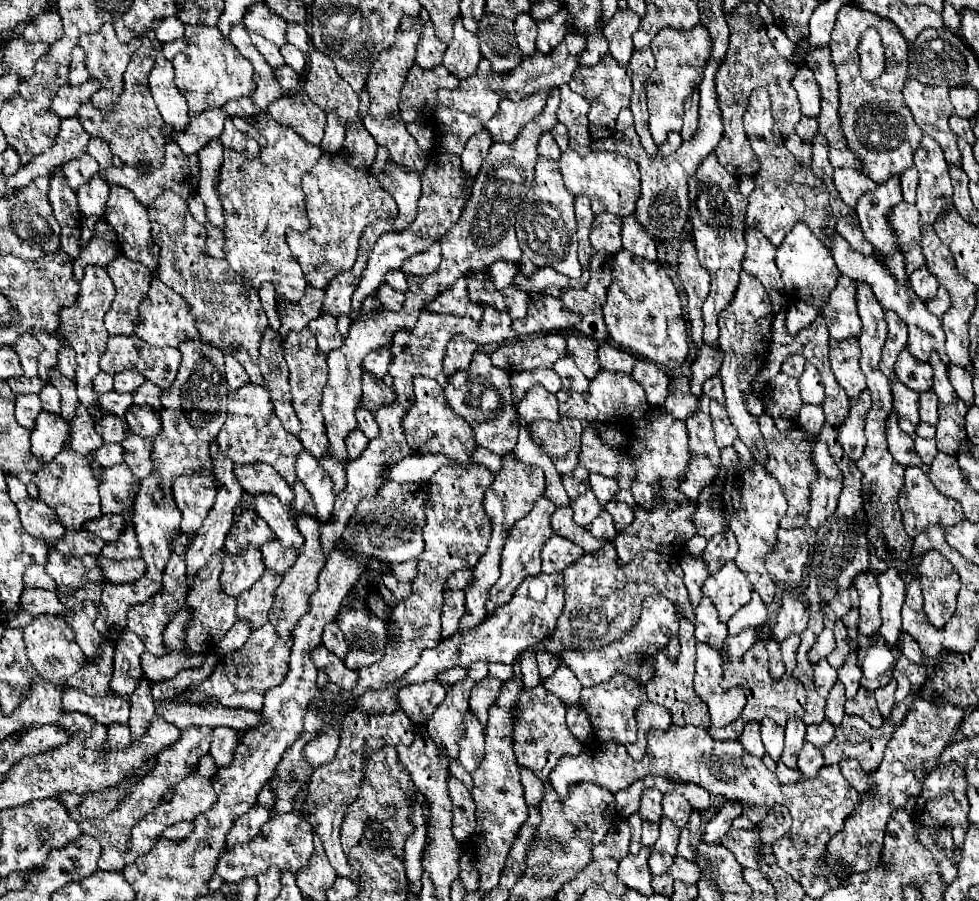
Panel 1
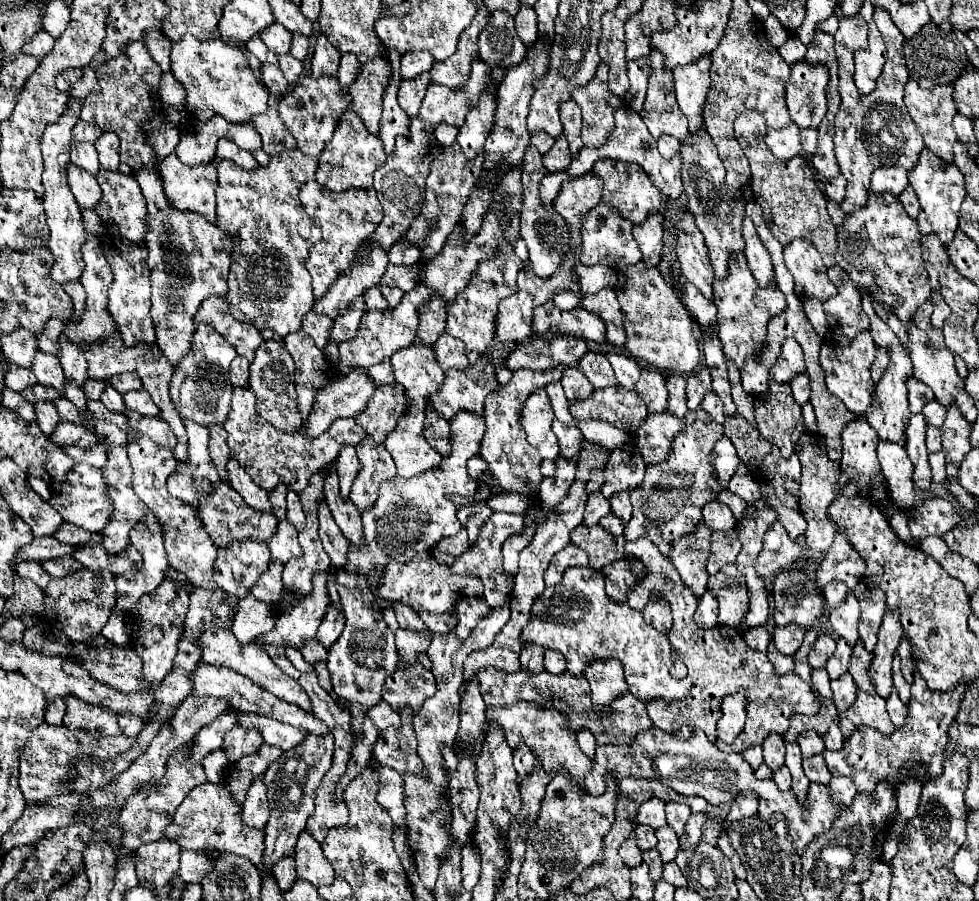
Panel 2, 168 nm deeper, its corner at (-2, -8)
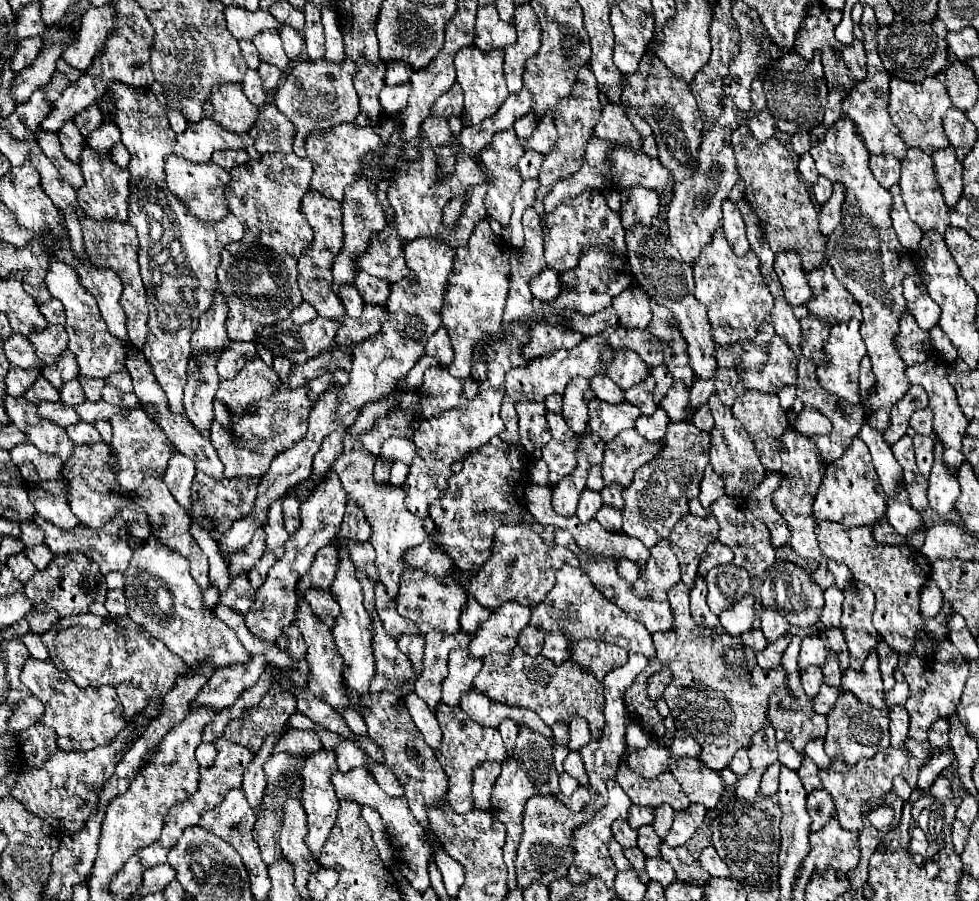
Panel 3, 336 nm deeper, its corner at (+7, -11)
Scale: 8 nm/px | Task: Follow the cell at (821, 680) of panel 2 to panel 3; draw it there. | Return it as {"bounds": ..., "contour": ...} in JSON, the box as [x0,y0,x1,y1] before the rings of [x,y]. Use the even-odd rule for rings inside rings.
{"bounds":[802,666,822,698],"contour":[[[818,666],[814,668],[808,668],[802,672],[802,686],[804,686],[804,692],[814,698],[818,694],[818,688],[822,684],[822,670]]]}

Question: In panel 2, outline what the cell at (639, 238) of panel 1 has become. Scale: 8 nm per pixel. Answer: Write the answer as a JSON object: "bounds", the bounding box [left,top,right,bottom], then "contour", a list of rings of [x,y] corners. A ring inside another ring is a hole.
{"bounds":[633,215,663,267],"contour":[[[663,215],[649,217],[647,221],[633,225],[633,237],[639,243],[639,249],[643,253],[643,263],[647,263],[649,267],[655,267],[661,259],[661,249],[663,249],[663,241],[659,241],[659,237],[663,235]]]}

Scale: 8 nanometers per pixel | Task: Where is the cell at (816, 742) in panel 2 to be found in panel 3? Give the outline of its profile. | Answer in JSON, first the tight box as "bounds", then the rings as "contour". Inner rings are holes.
{"bounds":[778,740,802,770],"contour":[[[784,740],[784,742],[778,742],[778,762],[790,770],[798,770],[802,756],[798,756],[794,746],[788,740]]]}

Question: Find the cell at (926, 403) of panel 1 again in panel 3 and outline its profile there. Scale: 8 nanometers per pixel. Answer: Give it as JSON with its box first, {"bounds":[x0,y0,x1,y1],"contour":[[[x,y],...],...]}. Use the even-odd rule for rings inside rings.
{"bounds":[910,408,932,436],"contour":[[[924,408],[924,410],[914,412],[914,416],[910,418],[910,426],[912,426],[918,434],[930,436],[930,434],[932,434],[932,412],[930,412],[930,408]]]}

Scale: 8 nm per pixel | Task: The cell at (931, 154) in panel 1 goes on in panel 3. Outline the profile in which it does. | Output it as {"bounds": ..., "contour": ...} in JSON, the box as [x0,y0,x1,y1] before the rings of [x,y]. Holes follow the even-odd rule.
{"bounds":[900,148,950,234],"contour":[[[908,148],[906,158],[902,160],[902,178],[900,178],[900,188],[902,188],[902,198],[908,208],[910,218],[924,230],[936,230],[940,234],[946,232],[950,226],[948,218],[948,208],[942,200],[942,194],[938,192],[938,184],[934,184],[934,166],[930,164],[930,156],[926,156],[920,148]]]}

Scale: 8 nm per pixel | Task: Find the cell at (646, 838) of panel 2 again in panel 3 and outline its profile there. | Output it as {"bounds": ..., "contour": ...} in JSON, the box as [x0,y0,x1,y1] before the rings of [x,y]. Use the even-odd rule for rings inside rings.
{"bounds":[612,820,638,848],"contour":[[[614,820],[612,822],[612,836],[622,848],[632,848],[632,846],[636,846],[636,836],[638,834],[636,834],[636,830],[632,830],[628,826],[626,820]]]}

